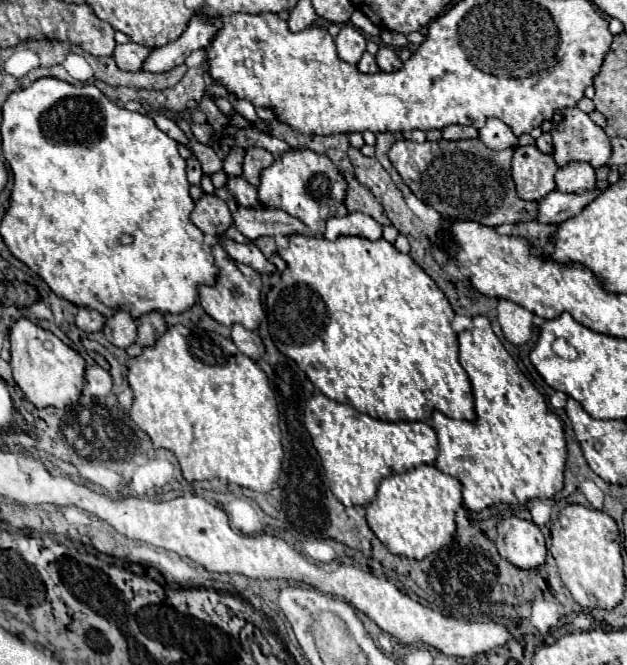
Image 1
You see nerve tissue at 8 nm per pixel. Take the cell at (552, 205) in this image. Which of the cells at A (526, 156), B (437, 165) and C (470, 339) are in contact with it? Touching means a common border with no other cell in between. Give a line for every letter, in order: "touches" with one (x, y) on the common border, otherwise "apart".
A: touches (547, 194)
B: touches (537, 210)
C: apart

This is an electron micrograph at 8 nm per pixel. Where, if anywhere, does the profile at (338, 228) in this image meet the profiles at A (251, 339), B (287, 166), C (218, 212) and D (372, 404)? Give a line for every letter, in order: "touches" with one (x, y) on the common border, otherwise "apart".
A: apart
B: touches (327, 221)
C: apart
D: touches (350, 235)

